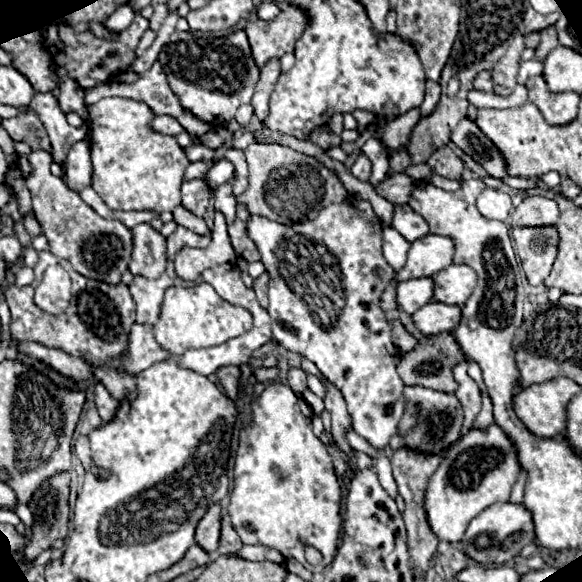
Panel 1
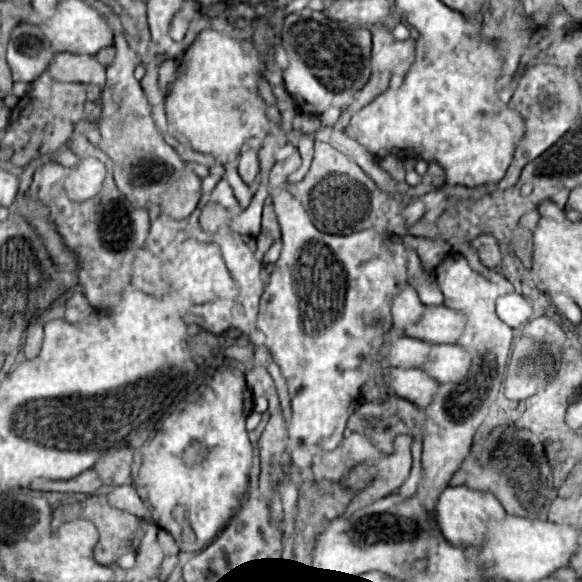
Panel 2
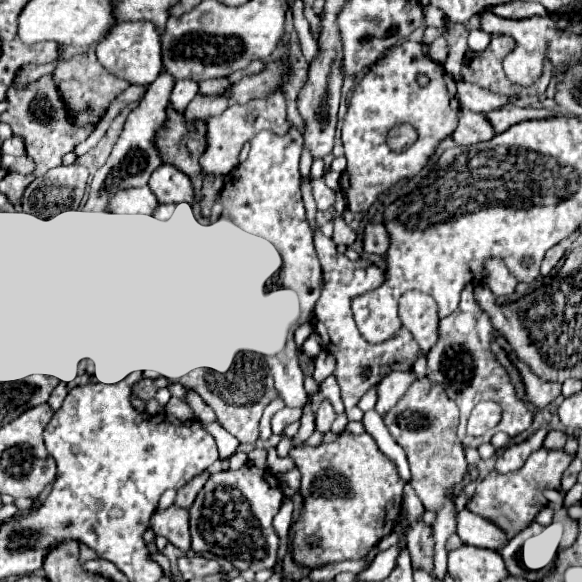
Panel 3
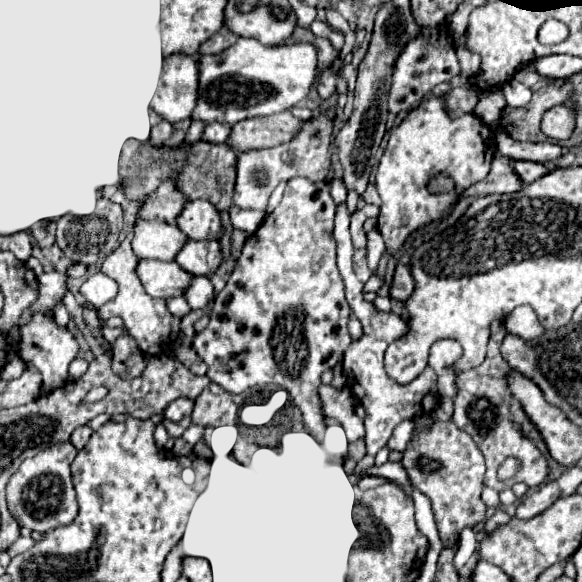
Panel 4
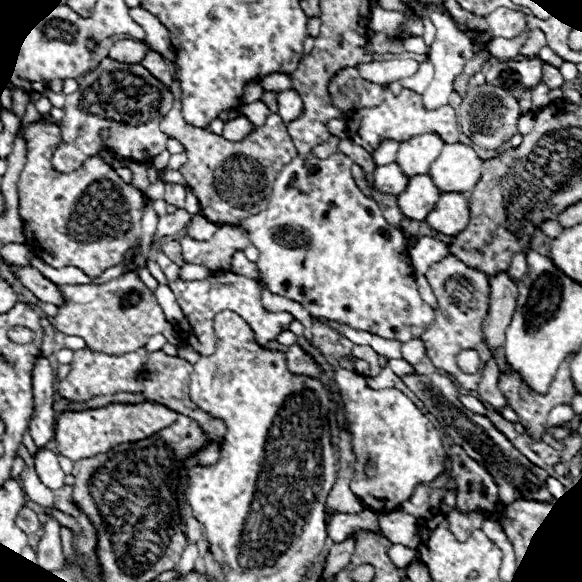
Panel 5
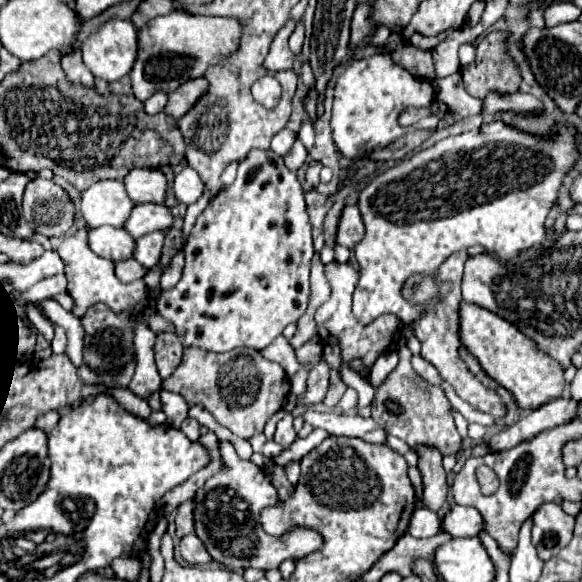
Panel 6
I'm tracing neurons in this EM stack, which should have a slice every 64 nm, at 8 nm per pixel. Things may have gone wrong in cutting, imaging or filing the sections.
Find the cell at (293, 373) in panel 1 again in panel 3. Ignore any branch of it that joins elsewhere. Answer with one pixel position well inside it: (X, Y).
(326, 197)

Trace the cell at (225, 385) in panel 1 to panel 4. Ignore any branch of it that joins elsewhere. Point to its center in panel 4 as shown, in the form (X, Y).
(402, 285)

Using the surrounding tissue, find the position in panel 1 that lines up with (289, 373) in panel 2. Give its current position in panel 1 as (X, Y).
(327, 365)

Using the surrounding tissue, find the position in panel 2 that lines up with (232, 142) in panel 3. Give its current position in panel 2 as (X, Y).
(362, 435)

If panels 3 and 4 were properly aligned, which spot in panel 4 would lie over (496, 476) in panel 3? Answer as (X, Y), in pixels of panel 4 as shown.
(521, 527)

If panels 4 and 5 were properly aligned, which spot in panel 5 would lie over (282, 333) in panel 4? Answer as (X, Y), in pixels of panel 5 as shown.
(308, 238)

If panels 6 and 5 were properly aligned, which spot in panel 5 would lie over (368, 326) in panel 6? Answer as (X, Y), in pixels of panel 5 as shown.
(215, 318)

